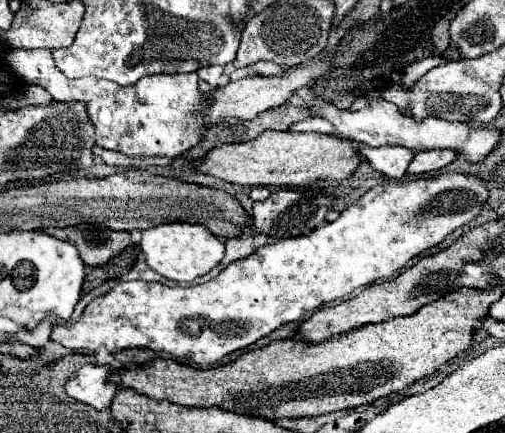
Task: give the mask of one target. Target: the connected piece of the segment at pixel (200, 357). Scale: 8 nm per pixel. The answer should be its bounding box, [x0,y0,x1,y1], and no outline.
[51,173,489,367]

